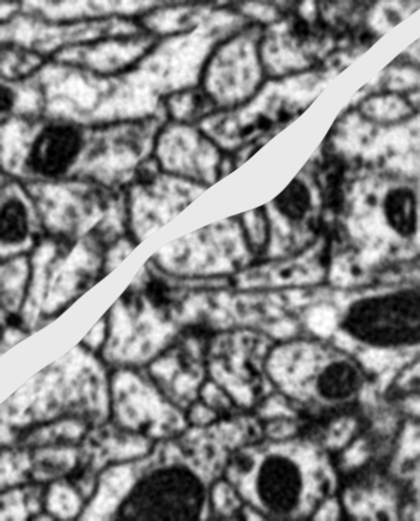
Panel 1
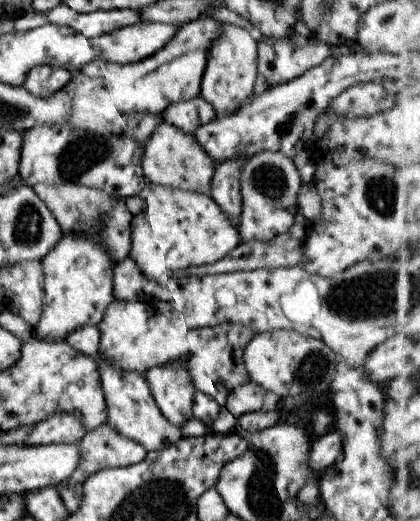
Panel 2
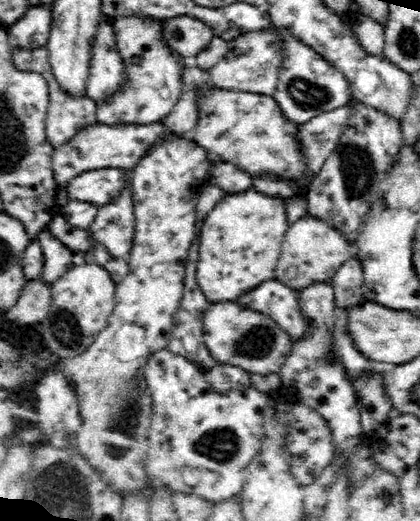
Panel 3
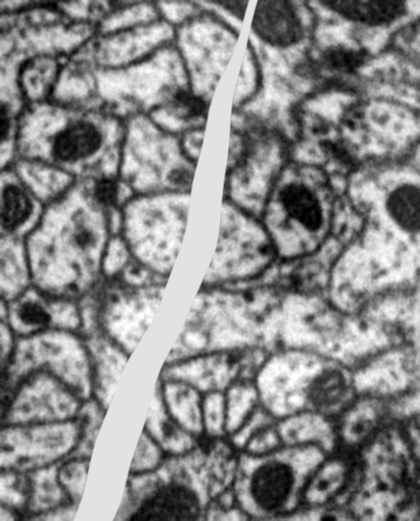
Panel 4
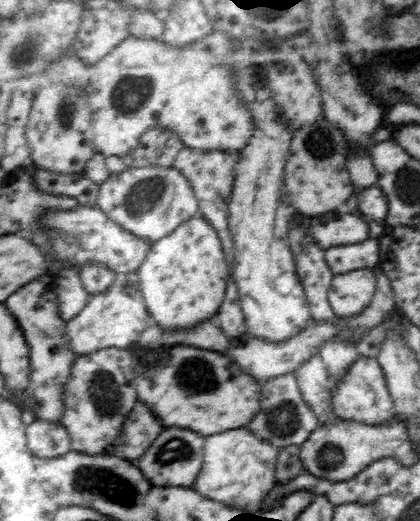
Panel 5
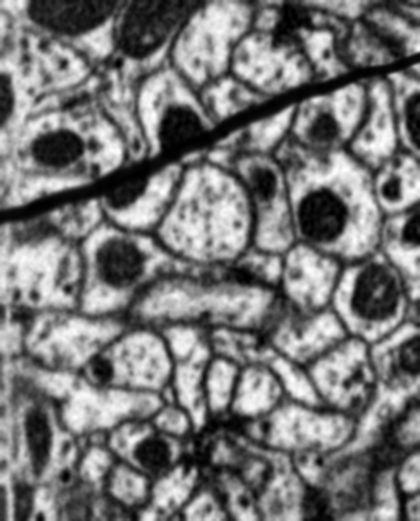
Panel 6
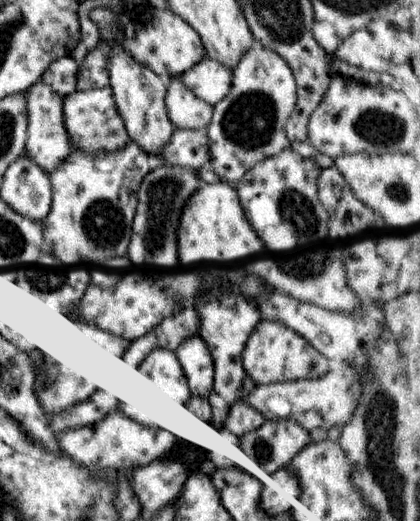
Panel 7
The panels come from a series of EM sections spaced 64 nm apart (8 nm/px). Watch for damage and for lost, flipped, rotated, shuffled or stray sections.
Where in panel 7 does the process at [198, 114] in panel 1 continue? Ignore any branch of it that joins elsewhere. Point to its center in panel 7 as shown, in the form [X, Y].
[186, 111]

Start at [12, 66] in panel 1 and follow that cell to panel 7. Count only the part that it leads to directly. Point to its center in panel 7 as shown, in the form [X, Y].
[62, 76]

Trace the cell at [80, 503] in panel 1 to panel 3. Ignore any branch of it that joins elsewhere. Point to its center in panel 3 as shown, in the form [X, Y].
[31, 31]

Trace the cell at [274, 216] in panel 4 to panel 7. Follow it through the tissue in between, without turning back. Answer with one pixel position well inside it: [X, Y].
[280, 199]

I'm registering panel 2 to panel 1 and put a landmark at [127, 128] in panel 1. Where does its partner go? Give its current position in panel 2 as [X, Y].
[134, 120]

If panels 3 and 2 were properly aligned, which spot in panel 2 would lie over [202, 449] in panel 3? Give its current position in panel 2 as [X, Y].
[389, 208]

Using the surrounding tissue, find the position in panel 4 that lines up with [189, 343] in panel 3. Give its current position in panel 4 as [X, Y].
[314, 265]

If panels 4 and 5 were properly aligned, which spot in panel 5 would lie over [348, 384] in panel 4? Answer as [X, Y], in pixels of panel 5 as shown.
[314, 123]

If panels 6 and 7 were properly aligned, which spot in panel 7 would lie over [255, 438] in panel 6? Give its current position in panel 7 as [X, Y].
[151, 452]

